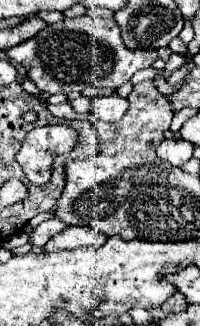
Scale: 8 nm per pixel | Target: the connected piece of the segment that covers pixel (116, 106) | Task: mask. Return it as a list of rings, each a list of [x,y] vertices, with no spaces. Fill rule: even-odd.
[[[116,93],[108,97],[94,97],[92,111],[102,121],[118,121],[128,111],[128,99],[122,99]]]

